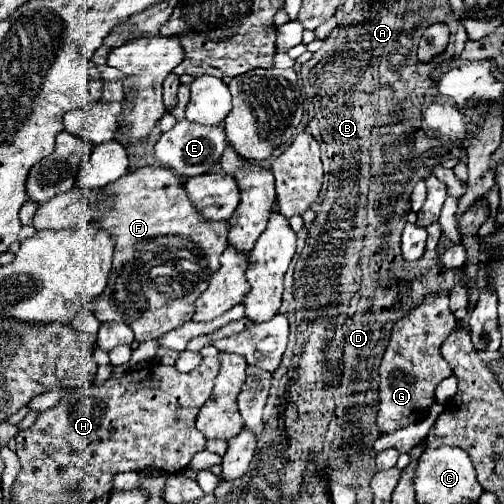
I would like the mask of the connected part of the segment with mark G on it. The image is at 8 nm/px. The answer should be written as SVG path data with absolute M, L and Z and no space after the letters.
M447 294L427 296L417 310L395 322L389 346L379 366L377 428L381 434L393 434L399 428L405 428L427 416L427 408L435 402L435 386L451 374L451 368L443 360L439 348L455 326L457 320L449 310Z

